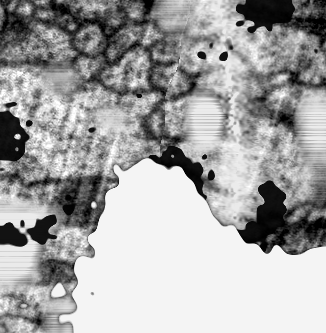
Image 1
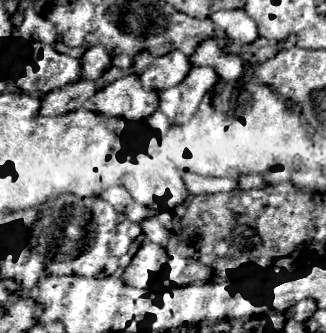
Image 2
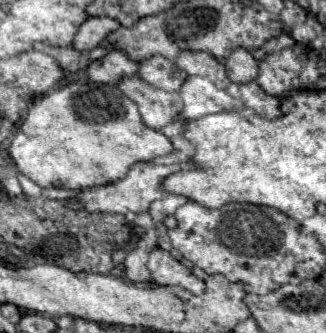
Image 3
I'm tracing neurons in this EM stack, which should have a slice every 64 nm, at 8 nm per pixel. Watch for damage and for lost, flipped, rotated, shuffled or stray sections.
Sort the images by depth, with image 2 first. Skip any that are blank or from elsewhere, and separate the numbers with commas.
2, 3, 1

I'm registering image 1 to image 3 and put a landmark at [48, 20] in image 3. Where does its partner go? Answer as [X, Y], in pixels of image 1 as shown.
[271, 48]

